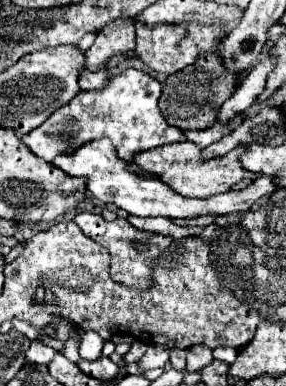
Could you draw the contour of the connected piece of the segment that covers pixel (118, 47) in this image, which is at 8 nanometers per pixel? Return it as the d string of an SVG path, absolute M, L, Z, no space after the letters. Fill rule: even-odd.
M130 18L116 20L108 24L94 40L94 44L86 50L86 68L90 72L100 72L106 68L110 56L126 54L134 48L134 24Z

